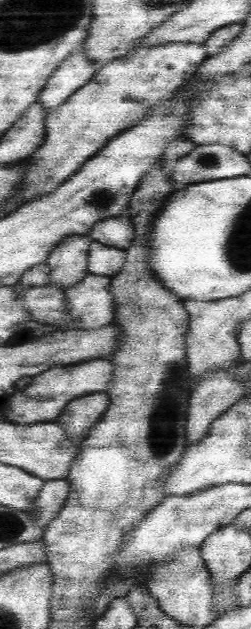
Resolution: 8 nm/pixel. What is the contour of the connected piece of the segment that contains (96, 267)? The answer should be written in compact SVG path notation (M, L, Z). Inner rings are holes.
M92 242L88 248L88 272L90 276L114 278L126 266L126 252L100 242Z

